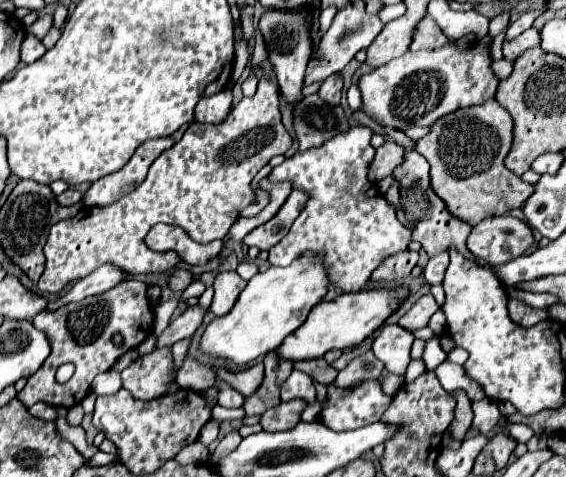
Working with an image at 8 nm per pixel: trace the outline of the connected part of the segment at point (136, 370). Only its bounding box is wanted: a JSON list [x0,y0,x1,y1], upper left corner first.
[121,348,173,400]

